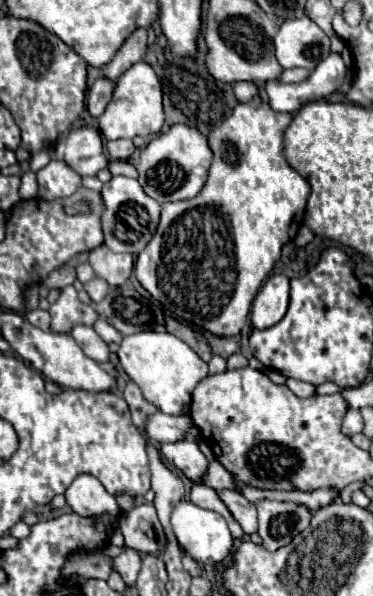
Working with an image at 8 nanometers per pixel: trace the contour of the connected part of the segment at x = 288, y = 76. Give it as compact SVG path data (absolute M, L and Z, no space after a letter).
M292 68L292 70L284 70L282 72L282 82L302 82L310 76L310 70L306 68Z

